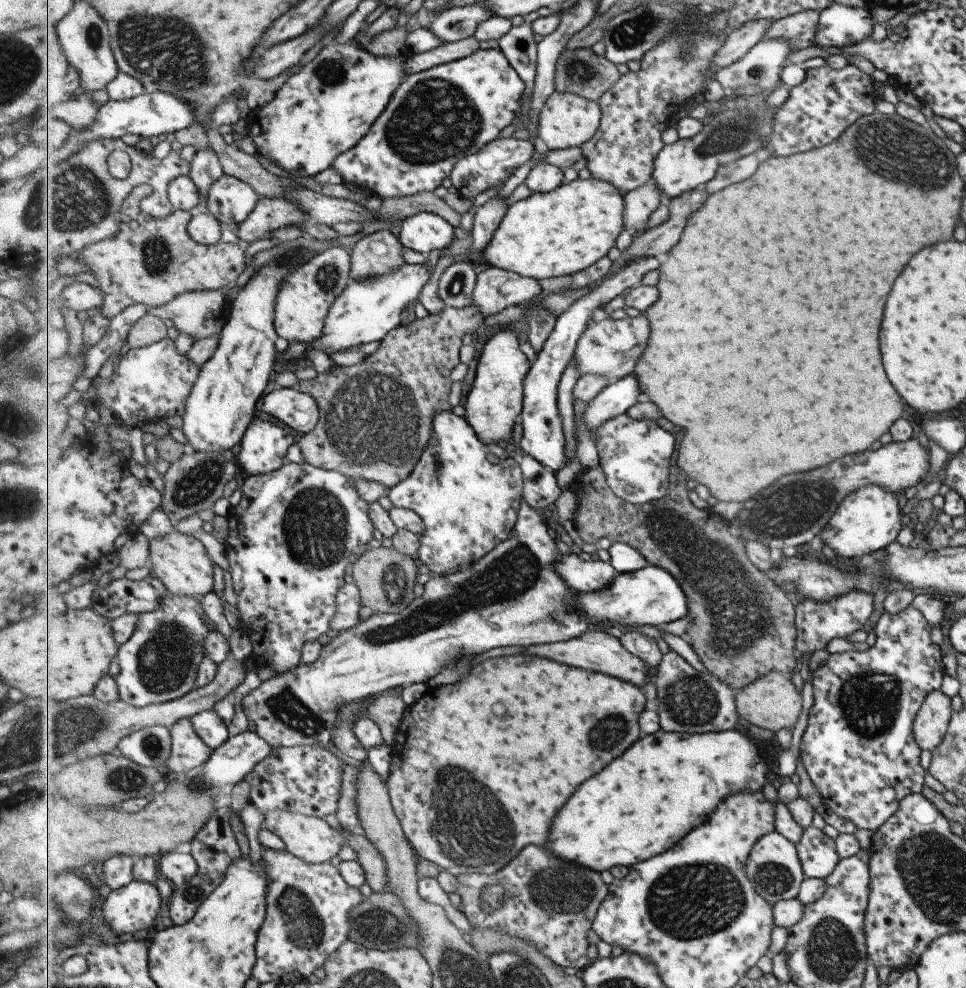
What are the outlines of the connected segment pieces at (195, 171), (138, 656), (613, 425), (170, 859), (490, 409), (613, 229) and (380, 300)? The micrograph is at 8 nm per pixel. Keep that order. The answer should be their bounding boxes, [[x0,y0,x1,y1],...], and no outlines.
[[189,147,224,199],[116,593,212,708],[595,414,677,505],[158,851,198,887],[465,328,532,445],[478,176,626,280],[280,263,433,362]]

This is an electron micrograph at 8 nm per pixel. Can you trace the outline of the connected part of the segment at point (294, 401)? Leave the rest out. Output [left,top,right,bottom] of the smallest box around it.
[261,387,321,435]

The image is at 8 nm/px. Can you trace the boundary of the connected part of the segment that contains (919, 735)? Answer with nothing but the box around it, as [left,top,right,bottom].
[912,691,950,750]

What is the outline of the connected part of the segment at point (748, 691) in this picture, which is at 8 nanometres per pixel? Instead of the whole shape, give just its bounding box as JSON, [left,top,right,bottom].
[736,671,803,736]

